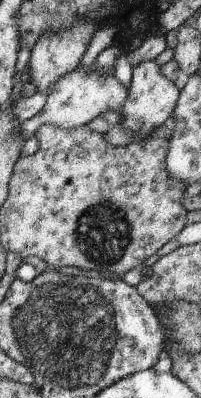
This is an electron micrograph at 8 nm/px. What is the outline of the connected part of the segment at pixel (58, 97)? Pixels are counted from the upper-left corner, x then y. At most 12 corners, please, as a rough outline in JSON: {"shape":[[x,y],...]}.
{"shape":[[93,65],[67,73],[42,110],[24,120],[24,143],[44,124],[79,128],[119,111],[127,88]]}

